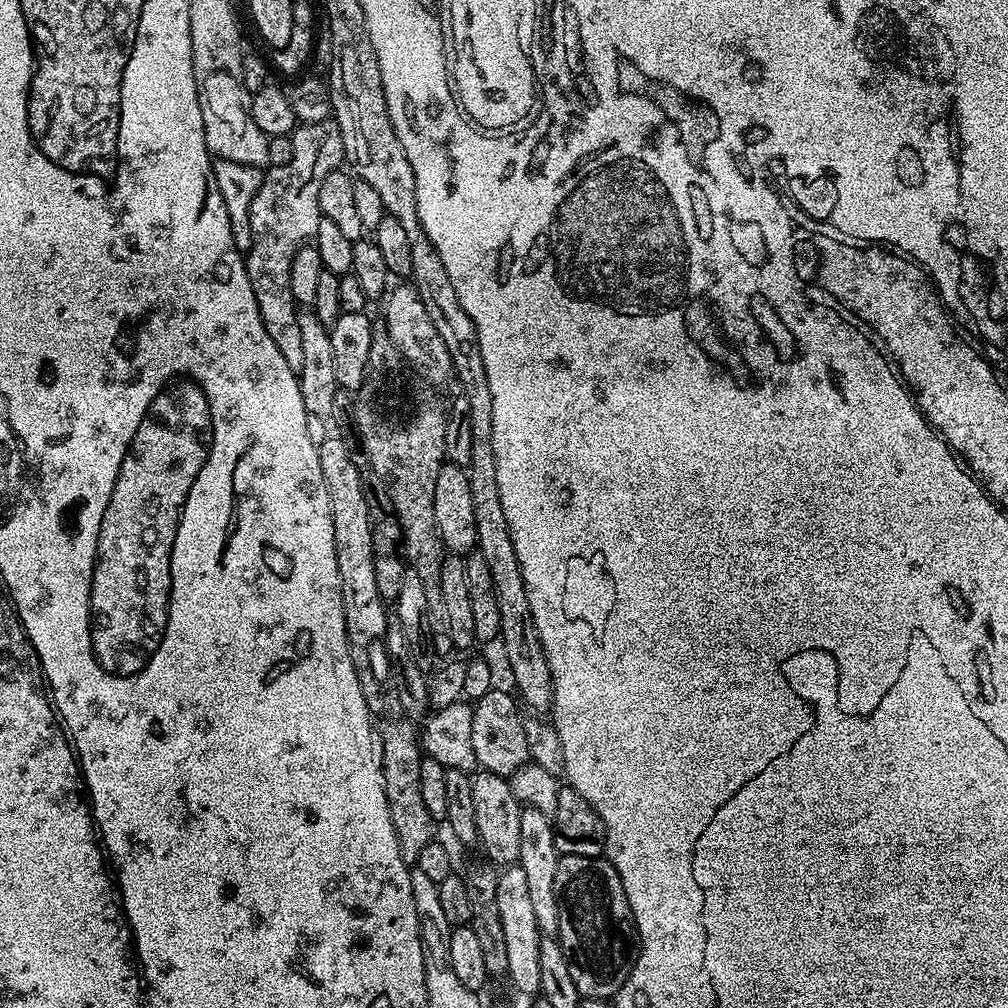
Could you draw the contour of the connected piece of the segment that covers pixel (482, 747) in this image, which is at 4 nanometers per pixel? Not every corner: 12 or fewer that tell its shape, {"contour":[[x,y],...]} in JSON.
{"contour":[[494,686],[472,709],[477,765],[512,776],[530,760],[517,697]]}

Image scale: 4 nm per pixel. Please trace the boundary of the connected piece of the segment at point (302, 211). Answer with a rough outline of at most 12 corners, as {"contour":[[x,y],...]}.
{"contour":[[335,119],[301,123],[294,158],[250,204],[250,286],[284,367],[302,370],[294,254],[345,163]]}

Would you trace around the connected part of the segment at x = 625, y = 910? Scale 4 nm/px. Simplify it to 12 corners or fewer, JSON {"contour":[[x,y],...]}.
{"contour":[[561,856],[558,939],[581,997],[615,997],[636,923],[611,859]]}

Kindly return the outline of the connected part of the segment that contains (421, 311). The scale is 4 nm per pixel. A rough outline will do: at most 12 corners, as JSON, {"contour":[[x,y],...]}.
{"contour":[[408,282],[386,296],[387,339],[419,379],[454,376],[418,290]]}

